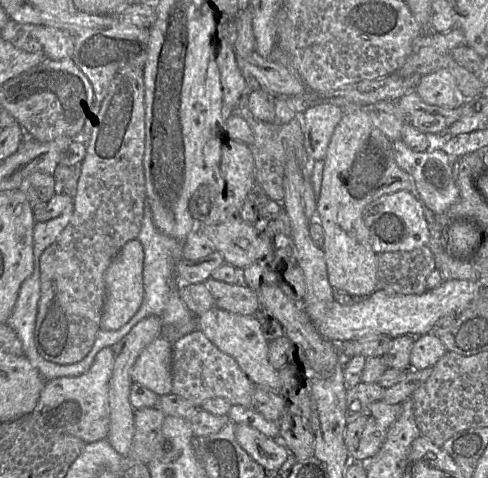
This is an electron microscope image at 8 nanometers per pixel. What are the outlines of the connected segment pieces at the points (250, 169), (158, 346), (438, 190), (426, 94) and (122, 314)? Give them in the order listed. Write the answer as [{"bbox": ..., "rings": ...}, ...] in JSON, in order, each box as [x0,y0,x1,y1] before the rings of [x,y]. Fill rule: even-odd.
[{"bbox":[196,138,256,225],"rings":[[[225,138],[221,150],[220,170],[226,182],[225,192],[213,192],[209,195],[209,212],[200,213],[196,220],[202,224],[217,225],[238,216],[248,192],[256,183],[253,154],[250,147],[241,141]]]},{"bbox":[131,336,172,396],"rings":[[[163,336],[152,341],[131,369],[131,379],[158,396],[172,393],[172,346]]]},{"bbox":[391,140,463,215],"rings":[[[402,140],[391,142],[397,165],[412,177],[416,195],[435,215],[445,213],[458,202],[460,192],[454,179],[454,162],[463,156],[448,156],[441,148],[435,146],[424,152],[416,152]]]},{"bbox":[415,68,464,108],"rings":[[[448,68],[422,75],[417,82],[415,92],[425,103],[445,108],[459,107],[464,99]]]},{"bbox":[100,239,144,330],"rings":[[[138,239],[128,241],[119,251],[104,274],[105,304],[100,321],[102,330],[118,330],[138,311],[144,298],[143,286],[144,250]]]}]

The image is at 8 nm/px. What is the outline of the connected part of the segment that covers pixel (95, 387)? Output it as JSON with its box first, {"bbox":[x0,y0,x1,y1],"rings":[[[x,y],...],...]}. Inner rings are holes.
{"bbox":[32,347,113,443],"rings":[[[104,347],[96,354],[91,368],[85,374],[45,381],[32,416],[47,431],[73,435],[85,443],[107,439],[110,421],[109,382],[113,365],[112,347]]]}

